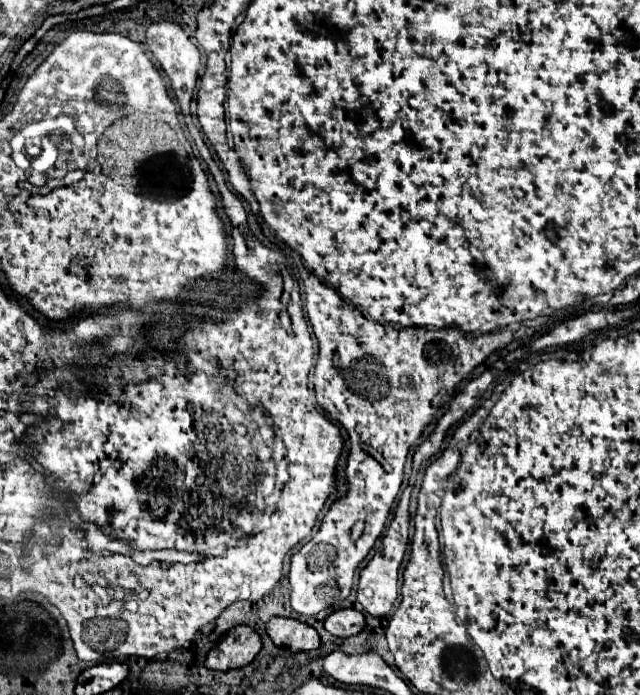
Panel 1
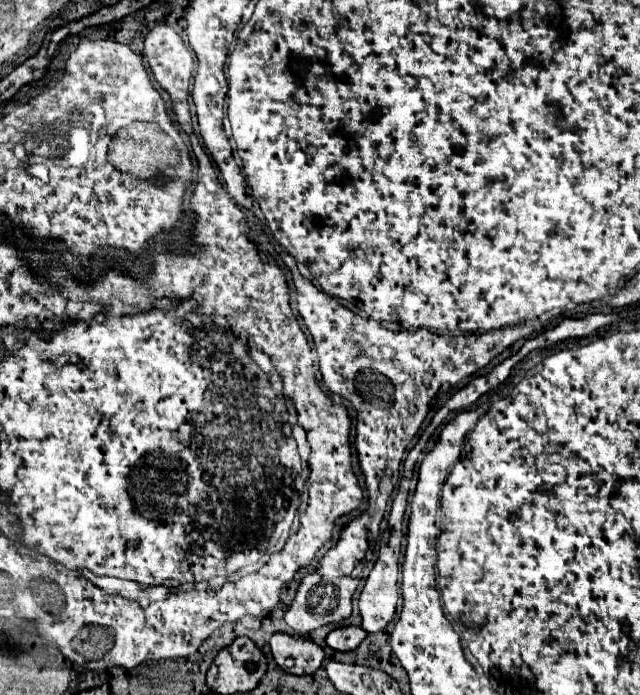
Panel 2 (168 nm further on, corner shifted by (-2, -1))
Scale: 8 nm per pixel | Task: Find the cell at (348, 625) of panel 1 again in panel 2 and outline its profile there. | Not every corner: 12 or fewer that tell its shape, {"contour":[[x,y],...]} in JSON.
{"contour":[[360,626],[336,628],[326,646],[338,652],[356,650],[366,632]]}

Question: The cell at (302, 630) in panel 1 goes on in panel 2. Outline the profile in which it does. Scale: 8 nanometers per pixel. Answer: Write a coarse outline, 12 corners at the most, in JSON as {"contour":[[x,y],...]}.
{"contour":[[274,634],[272,656],[294,676],[314,674],[324,650],[288,634]]}

